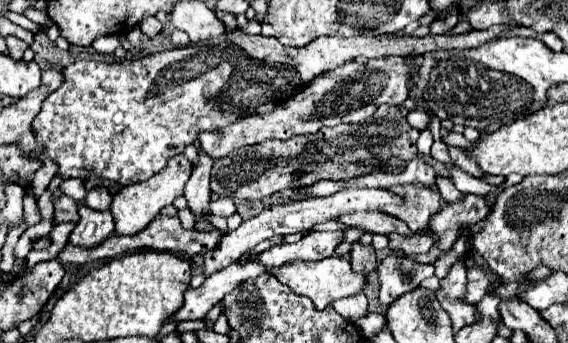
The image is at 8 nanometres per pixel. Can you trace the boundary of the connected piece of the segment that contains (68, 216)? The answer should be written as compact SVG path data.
M61 195L61 197L53 199L53 205L55 205L55 223L79 221L75 199L71 199L71 197L67 197L67 195Z

